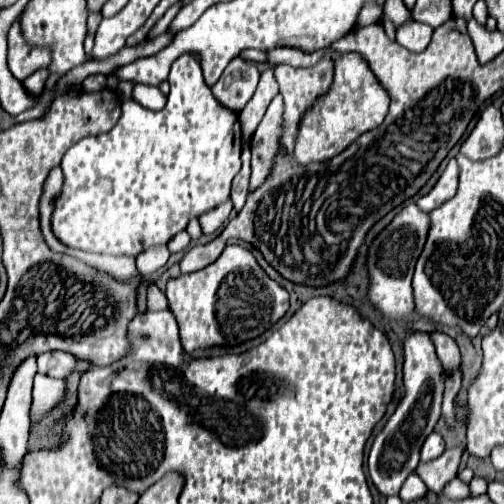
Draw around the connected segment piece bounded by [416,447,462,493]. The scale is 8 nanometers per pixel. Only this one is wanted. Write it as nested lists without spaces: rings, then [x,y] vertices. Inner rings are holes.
[[[454,447],[454,449],[446,449],[438,459],[434,459],[430,463],[420,463],[418,465],[416,471],[420,473],[420,477],[424,477],[424,483],[428,485],[430,491],[440,493],[442,487],[452,477],[456,477],[460,455],[462,455],[462,449]]]

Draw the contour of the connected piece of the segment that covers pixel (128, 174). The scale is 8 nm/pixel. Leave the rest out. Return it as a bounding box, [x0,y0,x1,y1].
[52,55,242,257]

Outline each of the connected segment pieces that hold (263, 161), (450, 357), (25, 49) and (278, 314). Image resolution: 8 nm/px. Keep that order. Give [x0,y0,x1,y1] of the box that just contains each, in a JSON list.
[[250,95,282,189],[430,331,460,371],[8,21,48,81],[166,243,290,353]]

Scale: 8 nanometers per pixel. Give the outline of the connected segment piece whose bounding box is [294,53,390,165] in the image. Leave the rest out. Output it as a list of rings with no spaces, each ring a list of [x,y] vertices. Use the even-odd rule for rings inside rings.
[[[338,53],[334,59],[334,79],[330,89],[306,109],[298,123],[294,159],[302,165],[332,159],[362,133],[378,127],[384,121],[390,105],[388,91],[380,85],[368,61],[360,53]]]

